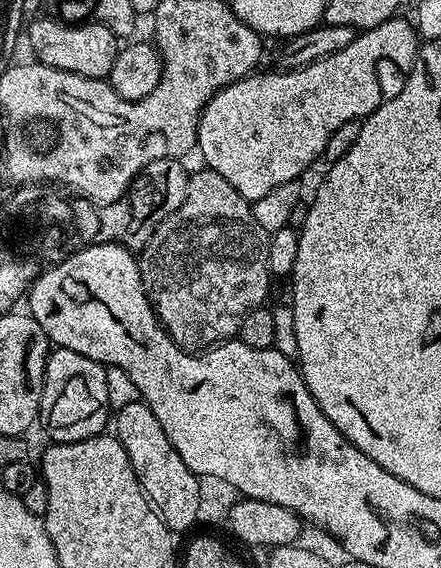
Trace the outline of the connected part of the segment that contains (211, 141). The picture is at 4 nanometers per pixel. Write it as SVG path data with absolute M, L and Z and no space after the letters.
M396 16L377 24L373 28L356 33L349 48L341 48L321 60L311 62L296 70L279 68L276 74L252 72L220 90L209 100L199 117L197 154L203 157L202 165L217 172L239 193L246 202L261 200L273 188L286 182L302 179L302 174L323 158L329 136L341 128L341 124L359 122L371 115L383 101L383 86L379 83L379 62L392 62L400 72L414 66L421 39L412 23Z

